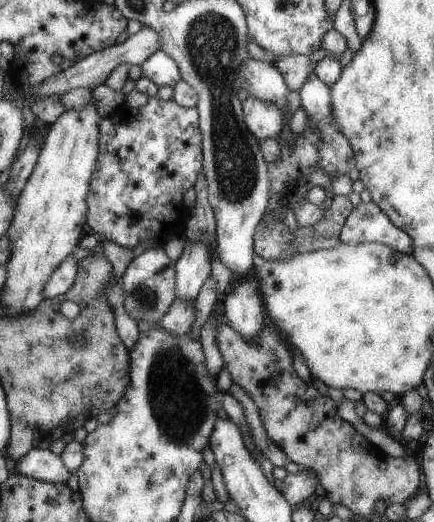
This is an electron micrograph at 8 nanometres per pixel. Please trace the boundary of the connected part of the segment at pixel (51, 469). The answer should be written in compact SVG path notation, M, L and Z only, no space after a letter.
M32 449L16 462L16 471L24 476L51 483L67 483L74 474L61 459L49 449Z

